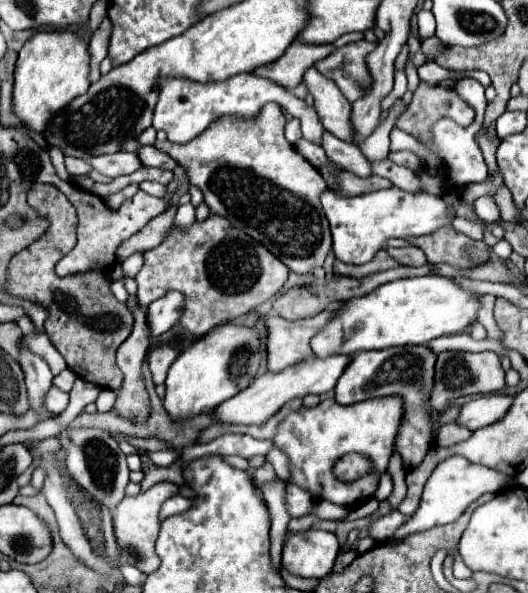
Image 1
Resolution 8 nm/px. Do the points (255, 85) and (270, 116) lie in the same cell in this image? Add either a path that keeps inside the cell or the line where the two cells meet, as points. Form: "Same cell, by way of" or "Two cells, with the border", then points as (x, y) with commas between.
Two cells, with the border (213, 123), (223, 117), (236, 117), (237, 119), (252, 121), (260, 114), (262, 108), (270, 102), (280, 105), (281, 109), (288, 115), (288, 118)

